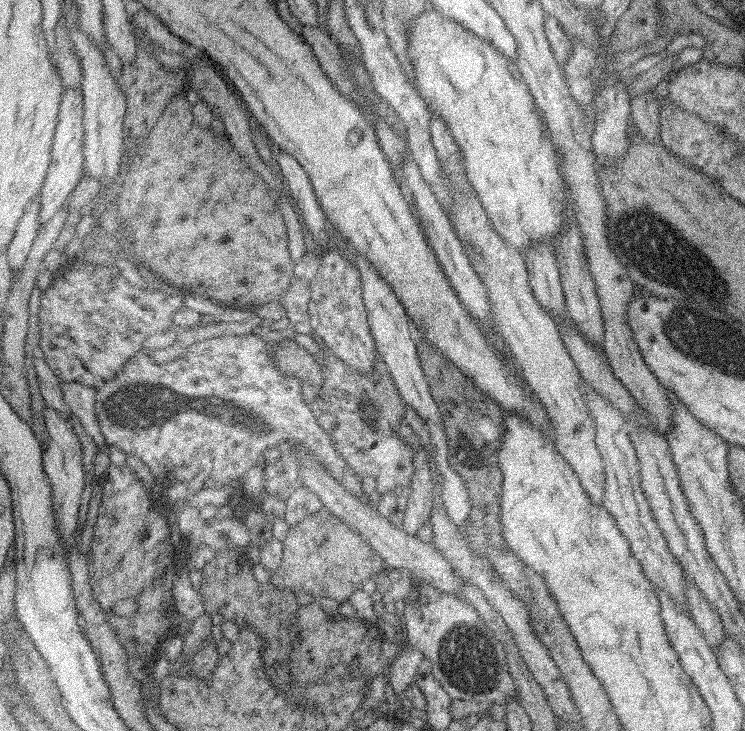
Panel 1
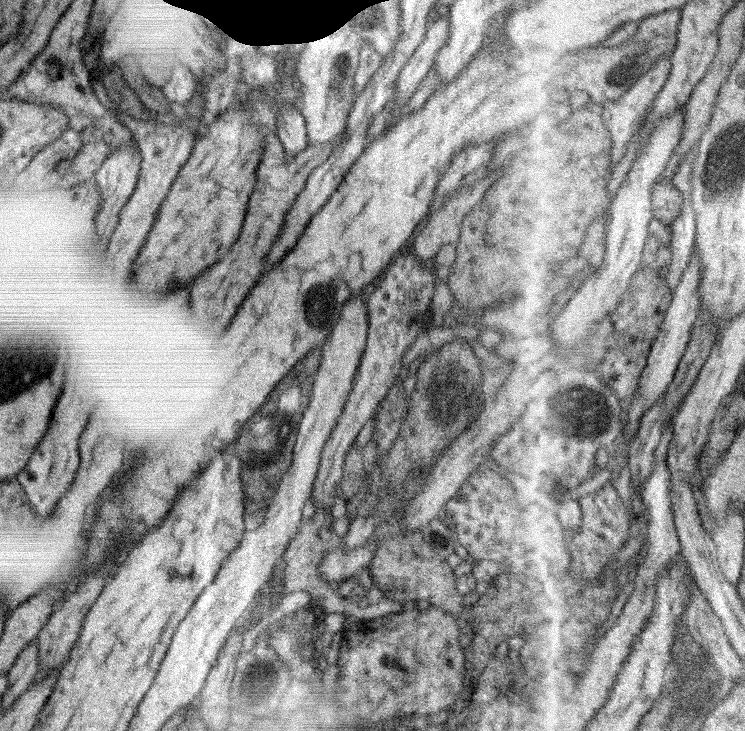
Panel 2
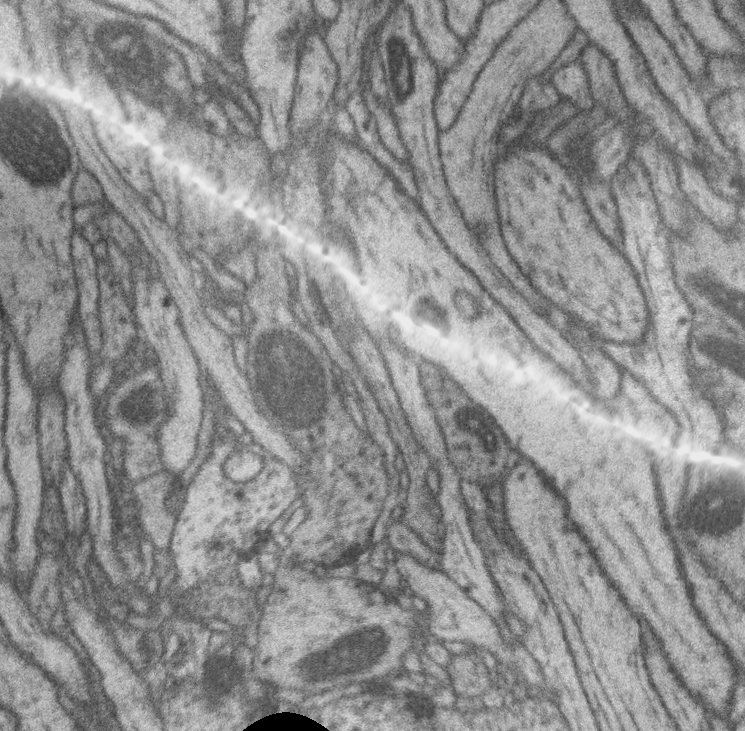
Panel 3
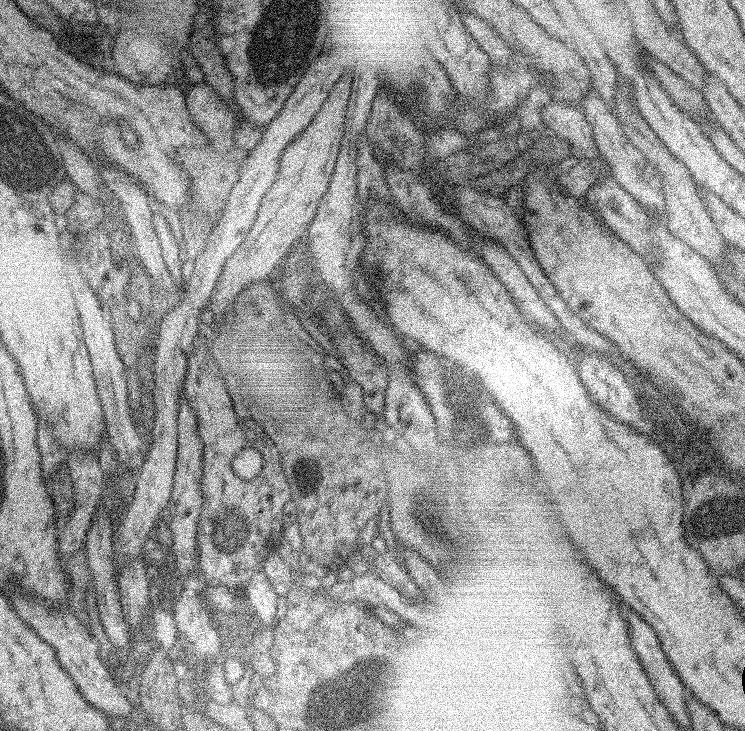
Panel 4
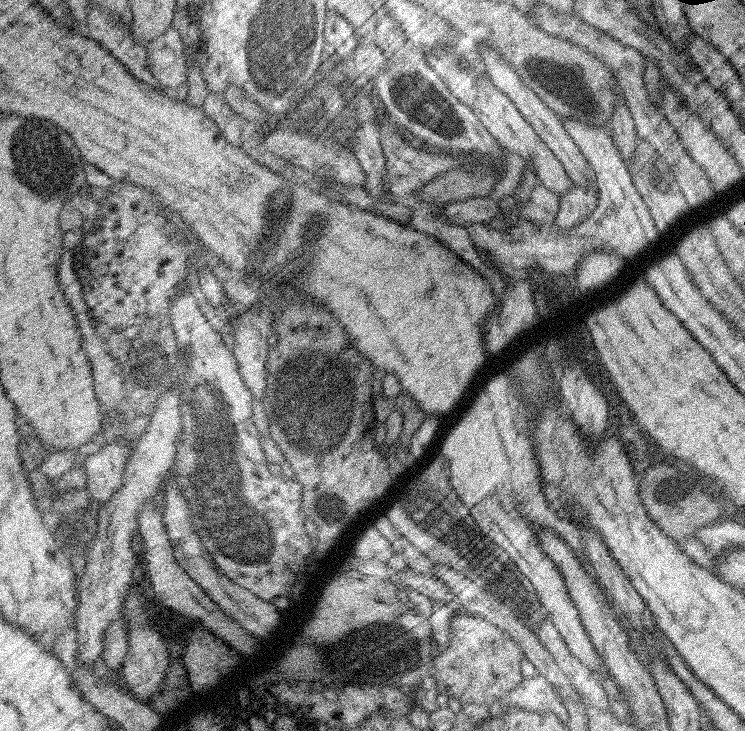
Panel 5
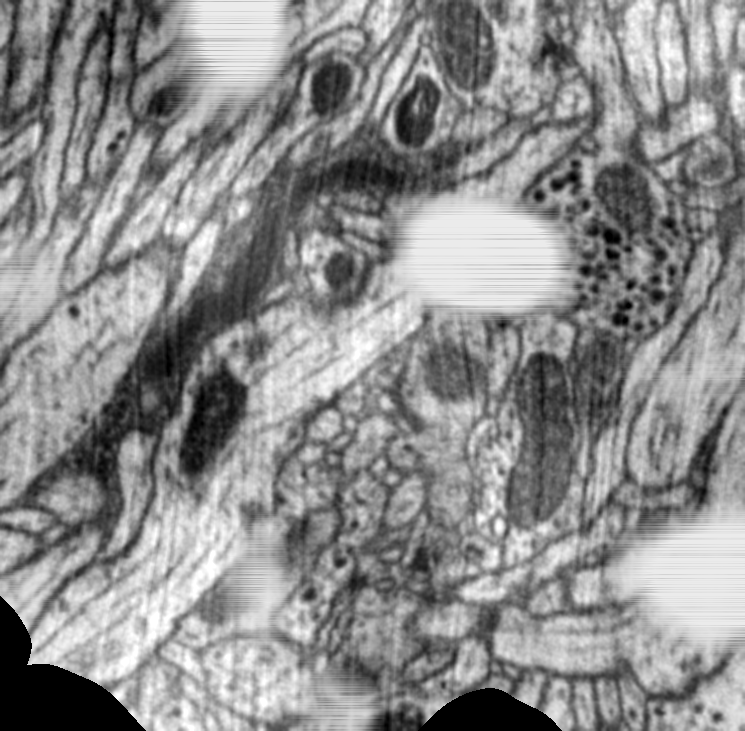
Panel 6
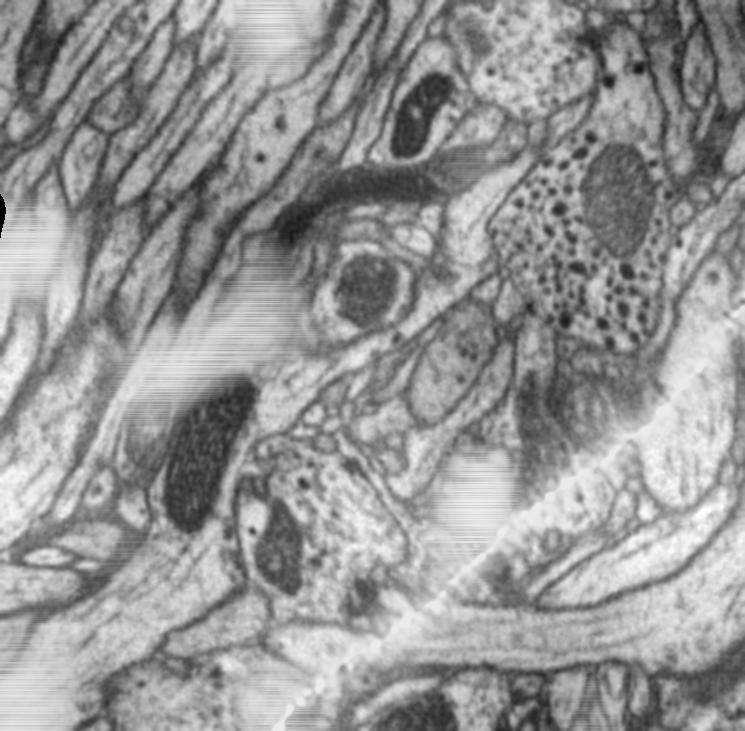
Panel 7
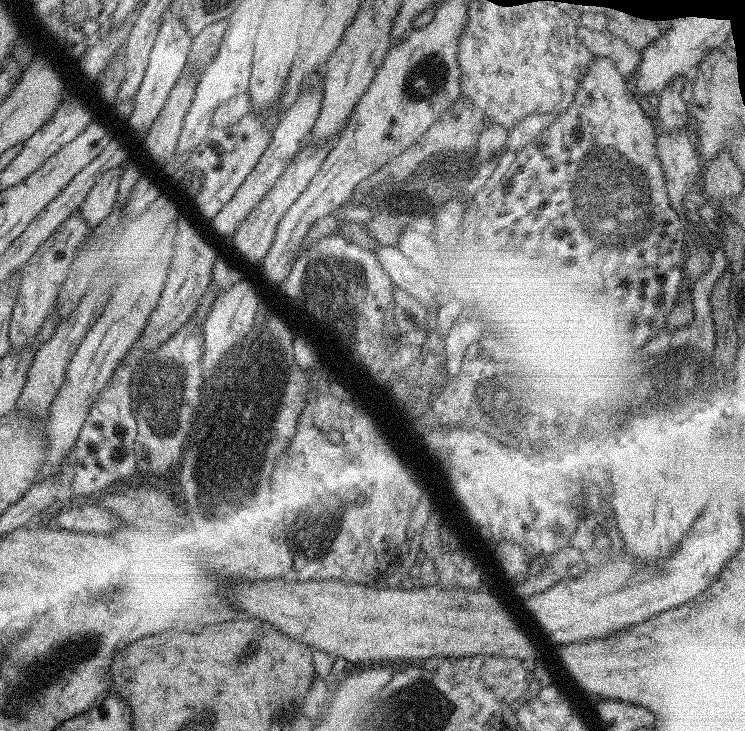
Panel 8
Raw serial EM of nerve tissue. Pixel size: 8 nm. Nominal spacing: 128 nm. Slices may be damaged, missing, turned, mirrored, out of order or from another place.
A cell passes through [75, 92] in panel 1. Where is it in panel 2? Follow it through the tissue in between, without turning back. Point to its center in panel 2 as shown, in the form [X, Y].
[683, 239]

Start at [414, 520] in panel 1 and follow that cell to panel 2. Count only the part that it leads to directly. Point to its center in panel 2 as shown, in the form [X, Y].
[396, 310]

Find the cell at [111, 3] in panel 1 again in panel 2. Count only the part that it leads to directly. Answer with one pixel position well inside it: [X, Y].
[624, 116]

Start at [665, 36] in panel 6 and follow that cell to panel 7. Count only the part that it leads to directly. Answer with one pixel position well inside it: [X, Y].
[698, 76]

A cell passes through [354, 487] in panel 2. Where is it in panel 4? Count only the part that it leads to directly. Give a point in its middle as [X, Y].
[351, 403]

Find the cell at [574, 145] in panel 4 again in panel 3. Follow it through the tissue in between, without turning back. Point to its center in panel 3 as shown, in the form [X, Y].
[538, 95]

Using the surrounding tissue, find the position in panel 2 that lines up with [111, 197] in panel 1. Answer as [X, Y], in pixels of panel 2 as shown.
[632, 197]

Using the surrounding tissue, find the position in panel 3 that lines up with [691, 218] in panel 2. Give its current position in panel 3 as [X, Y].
[68, 197]

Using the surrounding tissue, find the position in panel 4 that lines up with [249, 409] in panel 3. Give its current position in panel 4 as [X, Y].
[241, 407]

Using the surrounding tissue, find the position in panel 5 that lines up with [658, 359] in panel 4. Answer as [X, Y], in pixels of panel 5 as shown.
[622, 341]

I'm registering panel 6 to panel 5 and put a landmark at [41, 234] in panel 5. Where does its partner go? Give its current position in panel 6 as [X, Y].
[719, 234]

